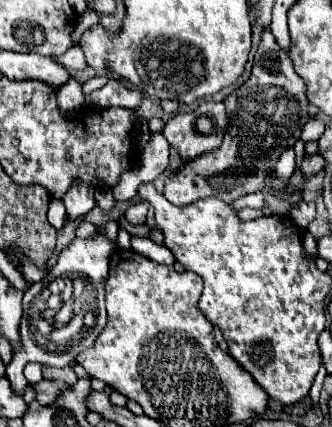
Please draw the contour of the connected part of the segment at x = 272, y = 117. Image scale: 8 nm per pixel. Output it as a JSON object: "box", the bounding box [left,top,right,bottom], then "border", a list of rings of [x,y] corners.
{"box":[164,27,310,207],"border":[[[266,27],[248,81],[224,99],[228,127],[220,149],[214,149],[212,155],[198,157],[192,165],[184,165],[178,173],[172,173],[166,179],[164,197],[174,205],[184,207],[206,197],[232,203],[242,195],[262,191],[272,177],[282,151],[292,149],[300,139],[302,127],[310,119],[308,105],[304,81],[294,73],[288,53],[280,49],[270,27]]]}

